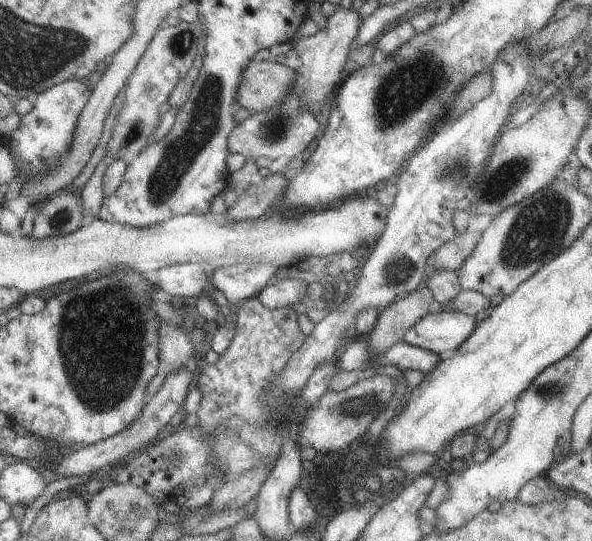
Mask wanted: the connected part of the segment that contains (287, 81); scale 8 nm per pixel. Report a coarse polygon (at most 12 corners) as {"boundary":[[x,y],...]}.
{"boundary":[[252,59],[236,105],[260,113],[280,103],[296,71]]}

